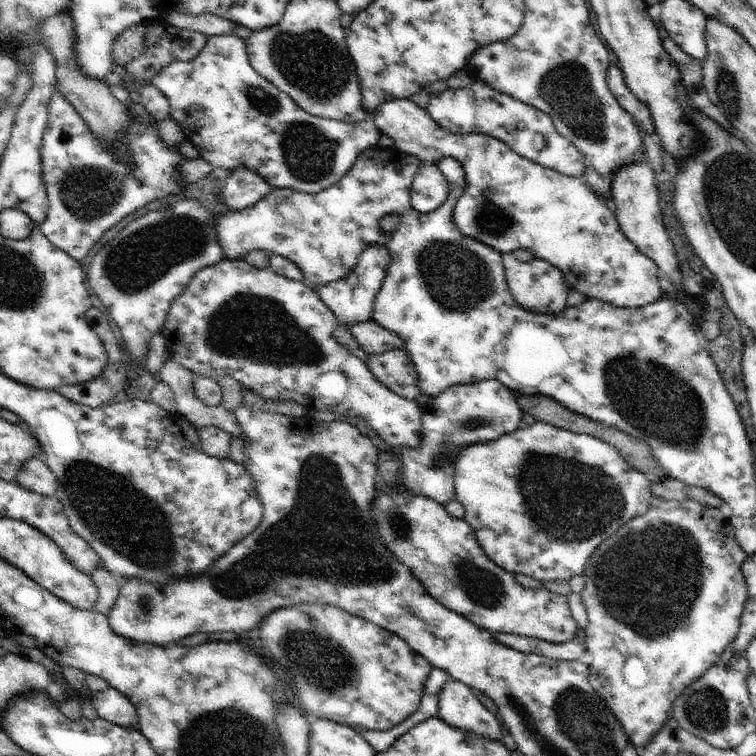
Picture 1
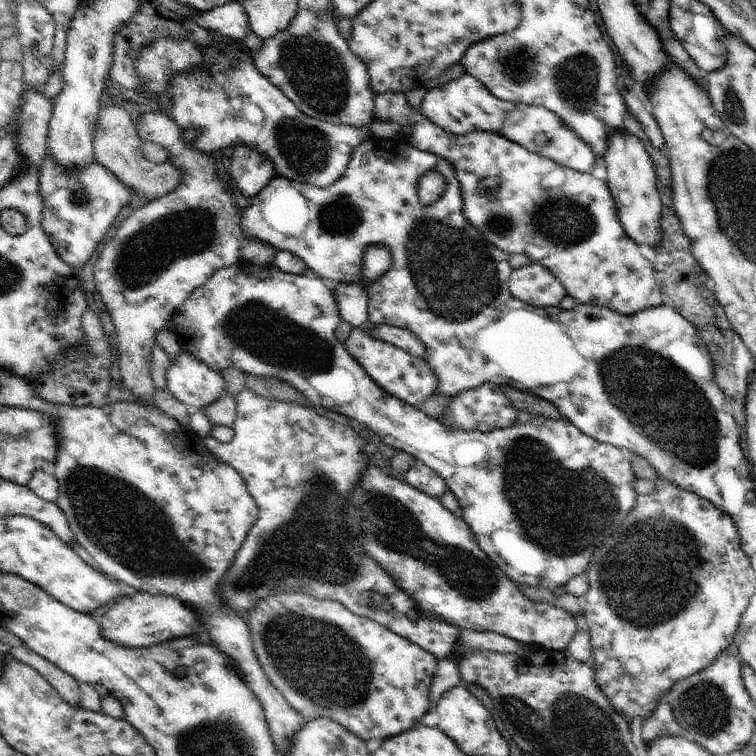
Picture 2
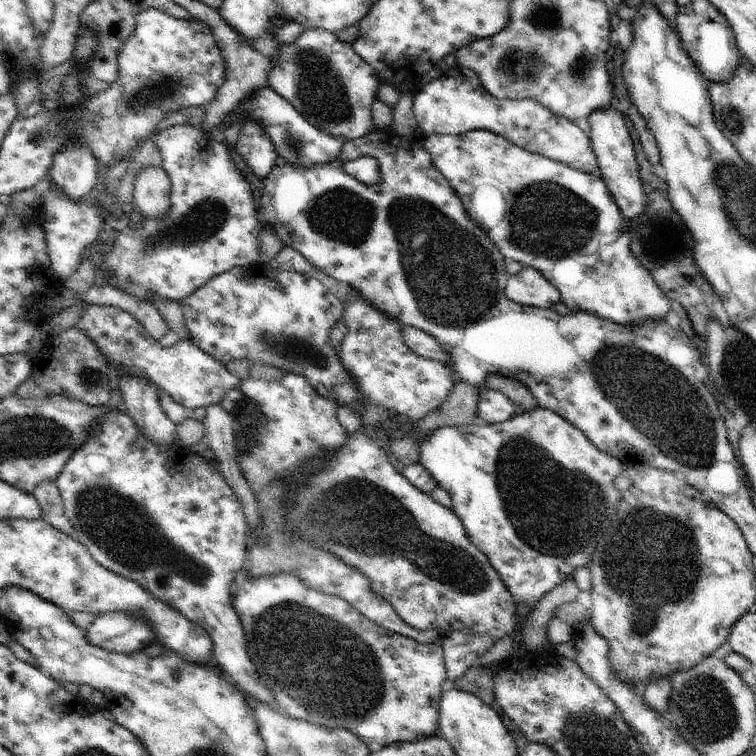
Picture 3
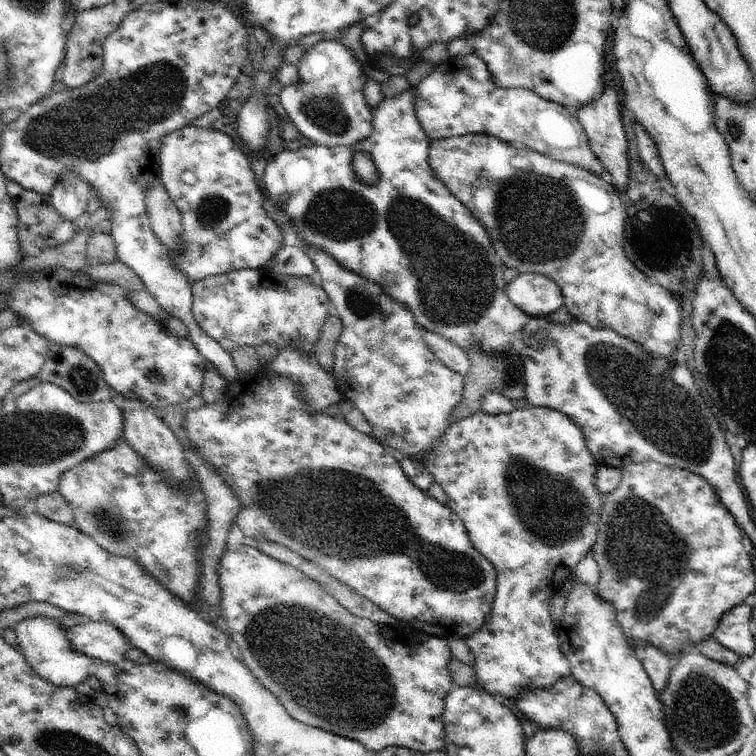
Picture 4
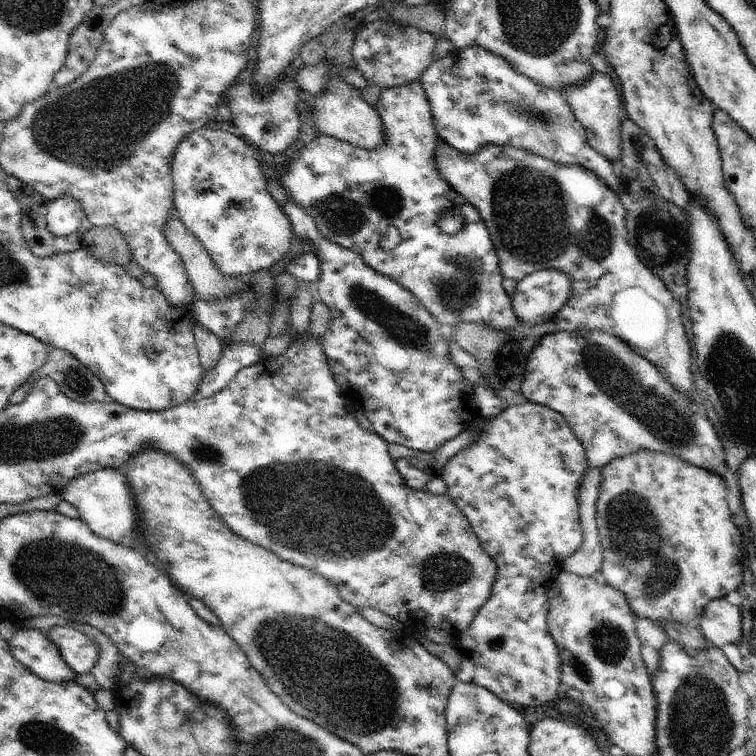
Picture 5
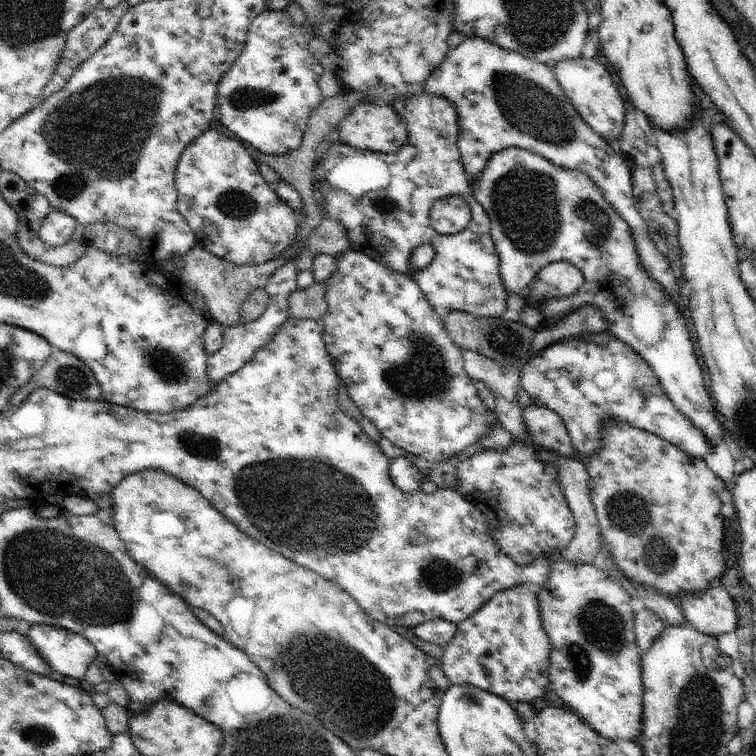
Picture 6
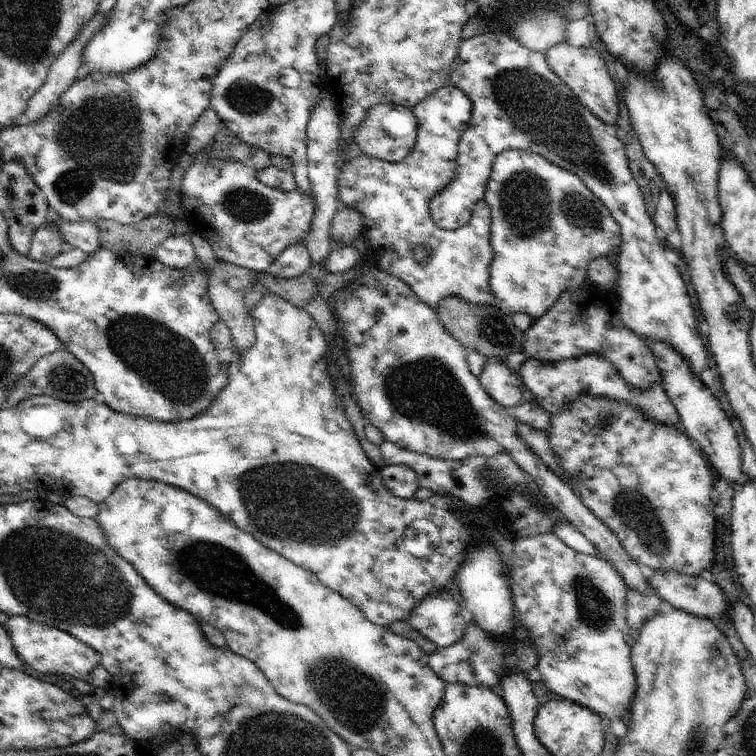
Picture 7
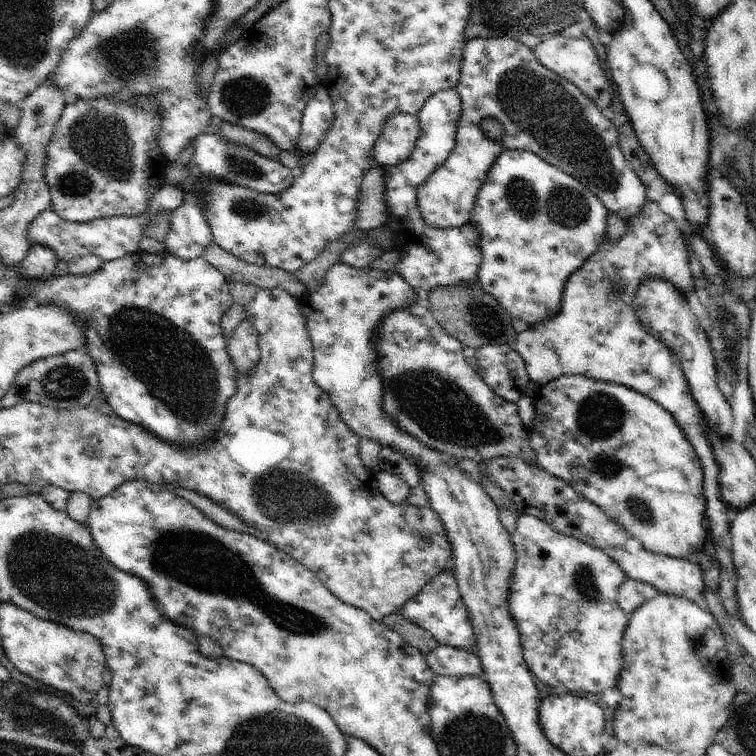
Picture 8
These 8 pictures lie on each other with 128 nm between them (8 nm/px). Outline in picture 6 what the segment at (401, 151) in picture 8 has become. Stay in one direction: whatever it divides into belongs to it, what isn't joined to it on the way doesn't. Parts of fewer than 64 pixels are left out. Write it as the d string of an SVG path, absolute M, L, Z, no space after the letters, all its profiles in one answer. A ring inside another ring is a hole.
M359 103L346 118L342 118L340 126L336 128L338 140L350 146L365 150L393 154L400 152L400 148L408 142L407 124L389 104Z

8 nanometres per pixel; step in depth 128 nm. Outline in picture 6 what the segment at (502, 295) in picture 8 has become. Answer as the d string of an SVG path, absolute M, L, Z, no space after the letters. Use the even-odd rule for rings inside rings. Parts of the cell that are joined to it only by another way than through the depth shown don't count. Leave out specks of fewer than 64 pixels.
M508 147L492 154L490 160L484 164L484 172L480 172L480 176L476 176L474 180L468 179L468 184L474 198L484 207L484 212L490 219L490 236L498 253L500 276L507 294L520 294L520 298L526 301L530 296L528 286L536 280L542 268L562 261L576 266L584 276L580 290L560 300L552 298L542 302L540 314L547 320L563 319L588 304L598 309L608 322L609 332L628 344L652 366L668 398L696 428L704 432L712 447L723 442L722 426L716 420L717 410L710 392L704 386L702 368L694 354L679 306L674 304L672 296L666 294L660 284L656 284L640 266L628 222L620 218L612 204L608 204L590 176L581 170L560 168L528 150Z

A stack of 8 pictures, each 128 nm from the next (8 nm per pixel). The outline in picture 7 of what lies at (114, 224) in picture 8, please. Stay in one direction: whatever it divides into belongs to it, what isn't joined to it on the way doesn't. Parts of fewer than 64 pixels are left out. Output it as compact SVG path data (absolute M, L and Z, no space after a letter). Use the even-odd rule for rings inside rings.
M62 219L62 222L58 222L58 232L60 232L66 248L80 248L89 255L101 248L98 246L100 230L95 221L72 222Z

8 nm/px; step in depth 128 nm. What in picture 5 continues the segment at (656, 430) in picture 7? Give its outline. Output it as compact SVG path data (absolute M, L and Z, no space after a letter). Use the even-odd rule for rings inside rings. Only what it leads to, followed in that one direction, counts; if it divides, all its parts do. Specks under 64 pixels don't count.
M640 448L640 452L632 454L632 456L624 456L624 458L616 458L601 468L602 484L600 484L600 496L596 501L597 513L595 514L596 524L600 535L603 562L601 572L605 576L605 582L608 586L620 590L628 602L628 608L634 612L636 618L650 618L654 624L658 626L666 626L669 622L676 622L687 625L696 625L695 620L700 620L704 608L718 600L726 598L729 592L738 590L742 585L742 568L740 568L740 532L738 527L734 526L733 520L730 520L732 514L728 510L728 486L725 479L716 476L712 472L706 472L703 468L695 467L688 464L684 460L680 460L678 456L668 456L668 454L658 454L658 452L648 452L644 448Z

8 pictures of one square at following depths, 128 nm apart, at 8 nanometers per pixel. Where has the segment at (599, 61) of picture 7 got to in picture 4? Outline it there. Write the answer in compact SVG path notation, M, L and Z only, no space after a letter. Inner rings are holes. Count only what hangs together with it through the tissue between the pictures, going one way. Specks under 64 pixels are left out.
M614 86L606 87L606 92L593 100L592 104L585 104L584 108L580 108L573 112L582 124L584 132L588 135L589 145L596 158L600 160L604 170L612 176L612 186L616 188L616 192L622 196L628 190L628 176L630 176L630 164L628 164L628 142L621 119L621 106L618 100L618 92Z

